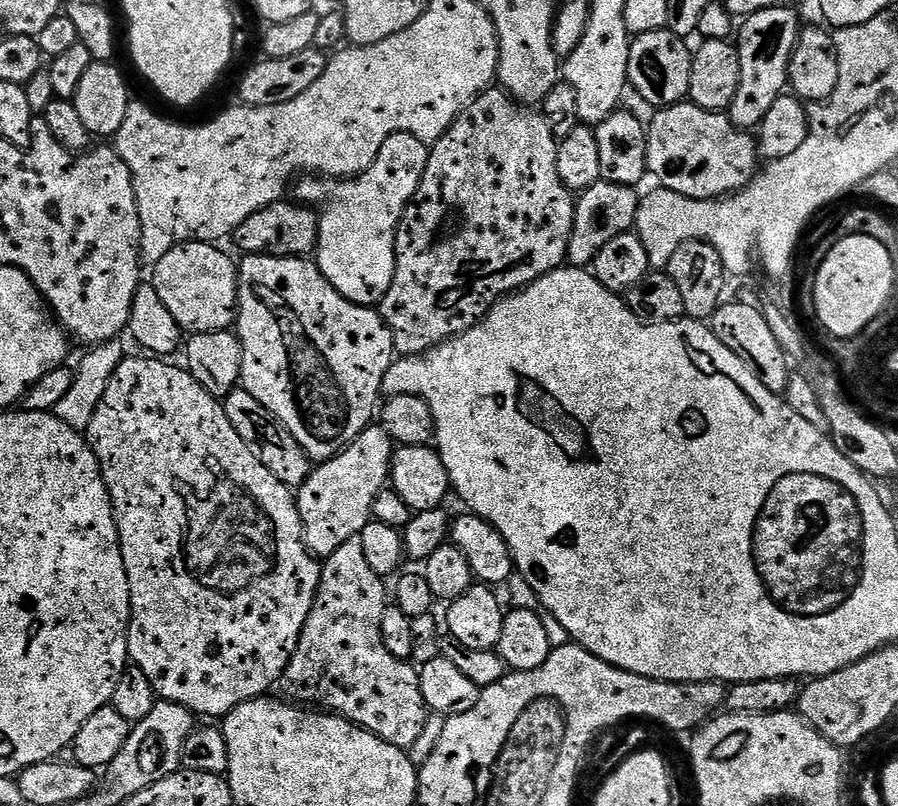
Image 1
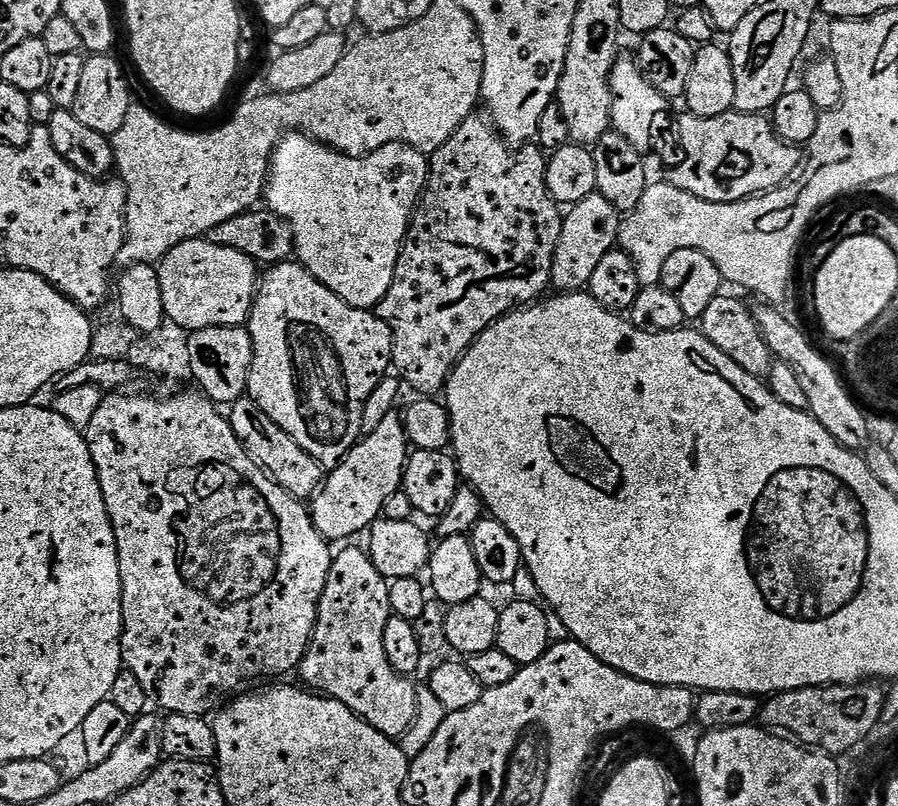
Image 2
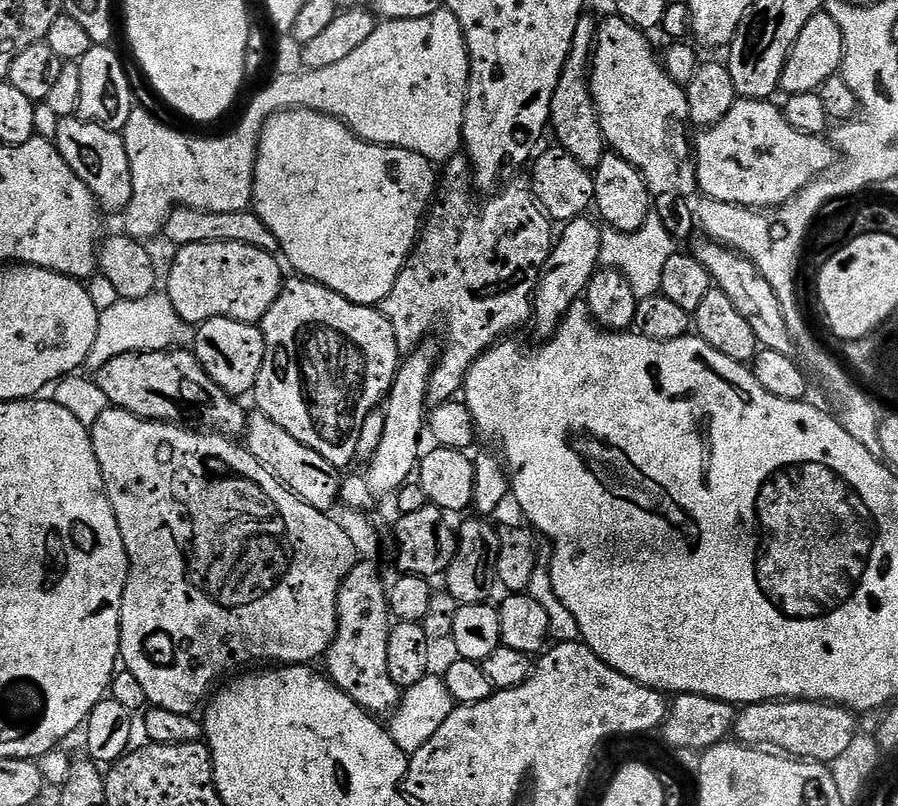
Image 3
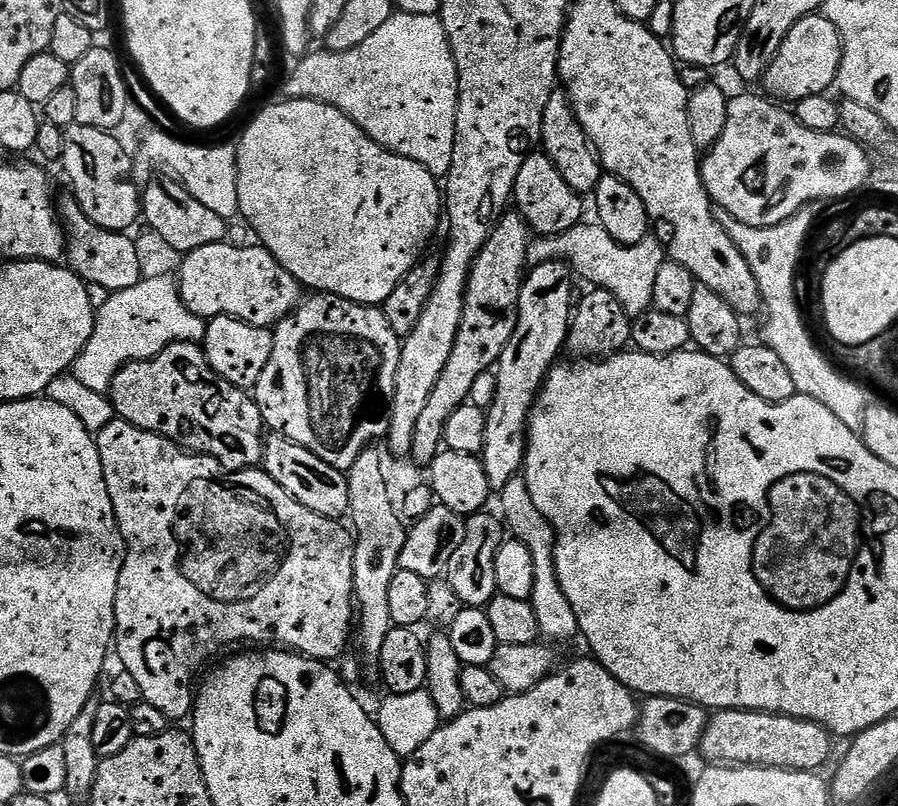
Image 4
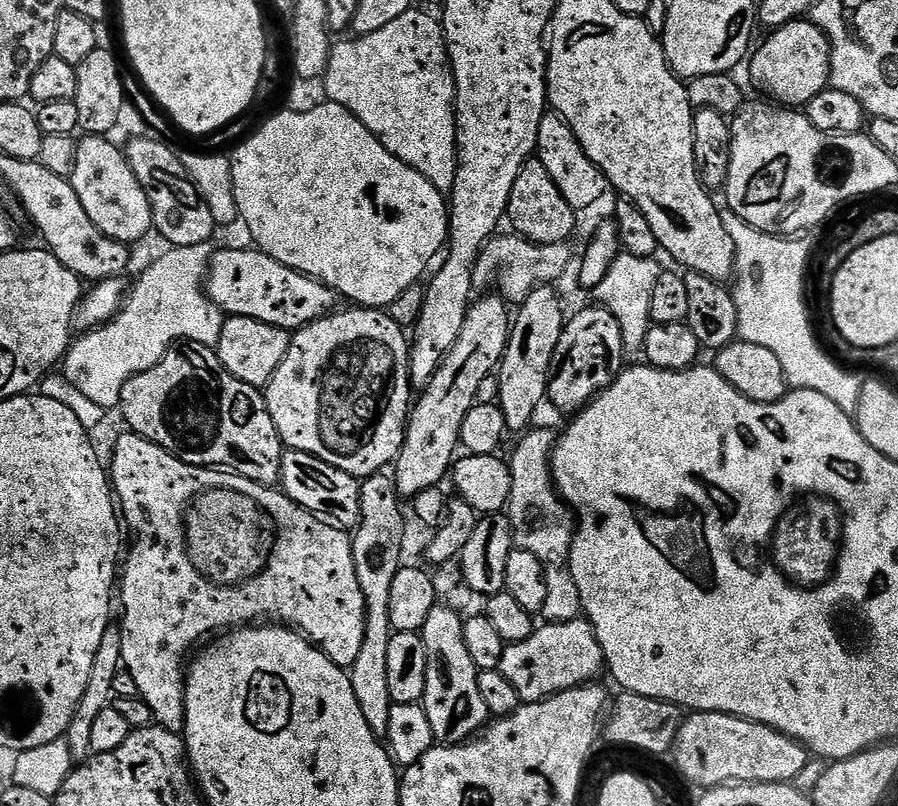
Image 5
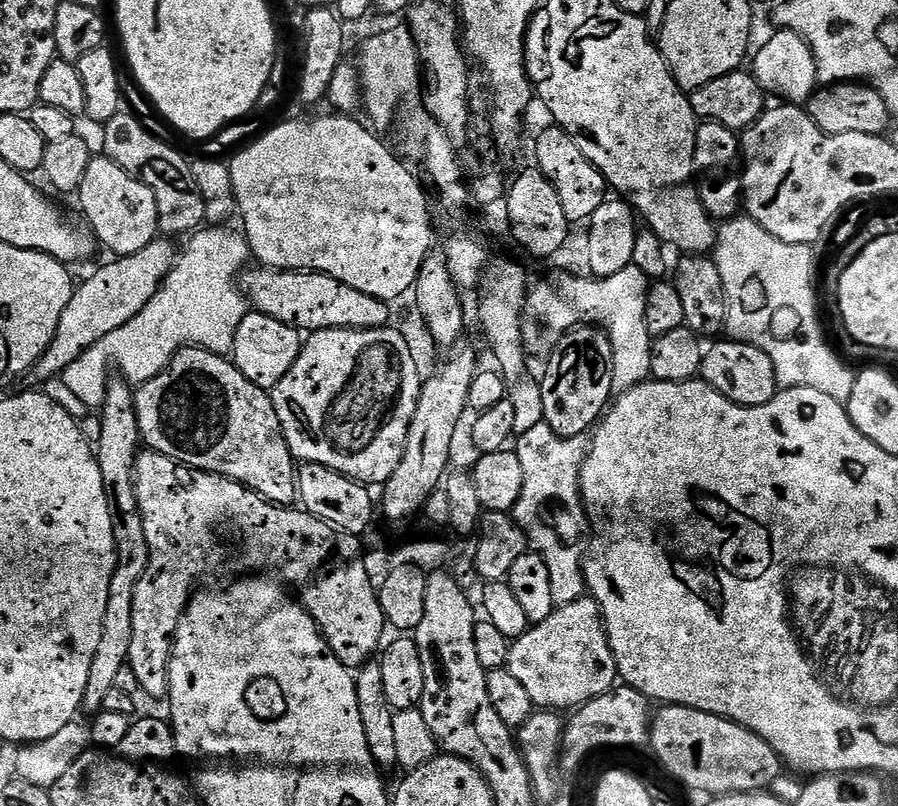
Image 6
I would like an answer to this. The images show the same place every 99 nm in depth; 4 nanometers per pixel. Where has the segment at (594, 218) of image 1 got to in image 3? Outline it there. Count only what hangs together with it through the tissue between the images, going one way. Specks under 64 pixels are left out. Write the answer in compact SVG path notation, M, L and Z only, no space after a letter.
M587 215L563 225L564 233L555 237L550 258L538 278L536 295L532 301L534 325L540 338L550 338L560 328L564 315L587 293L592 275L601 267L600 247L602 246L601 225Z

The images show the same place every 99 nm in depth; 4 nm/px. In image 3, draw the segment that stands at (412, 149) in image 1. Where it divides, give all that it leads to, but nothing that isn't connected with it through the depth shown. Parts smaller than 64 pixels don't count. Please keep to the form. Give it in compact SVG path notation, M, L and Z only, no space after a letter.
M288 108L284 112L275 112L268 119L260 135L260 145L256 151L256 165L254 166L254 186L252 187L251 211L255 212L262 222L266 222L270 234L278 238L279 255L286 261L287 267L293 268L293 273L299 274L303 279L312 280L315 284L326 286L334 290L342 298L355 304L379 305L390 294L398 274L403 270L412 249L416 247L416 238L427 217L432 197L436 195L438 187L438 172L431 160L422 158L422 154L414 154L410 150L401 148L387 148L384 144L372 144L369 140L362 140L355 136L341 120L335 120L321 112L309 108Z

